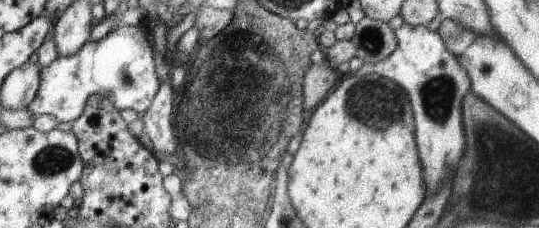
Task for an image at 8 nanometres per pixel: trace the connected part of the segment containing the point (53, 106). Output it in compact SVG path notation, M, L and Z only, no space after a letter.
M118 26L95 43L87 40L75 55L71 55L71 57L57 56L47 67L40 68L39 87L26 109L34 117L43 114L53 115L58 122L67 121L69 123L81 115L87 98L97 94L109 99L115 109L133 109L133 111L141 112L151 105L158 87L159 79L155 74L152 50L139 27Z

